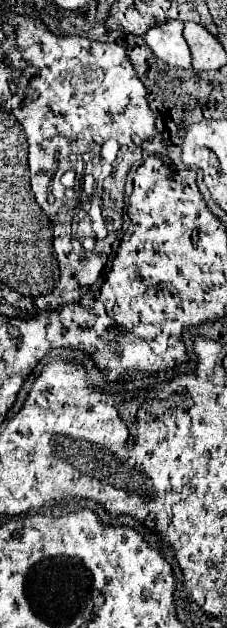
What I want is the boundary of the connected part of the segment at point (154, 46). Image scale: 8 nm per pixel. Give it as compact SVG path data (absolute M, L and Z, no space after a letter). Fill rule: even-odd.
M167 21L165 25L153 27L145 33L147 47L159 57L163 63L171 67L187 69L191 67L191 53L187 41L183 39L183 23L181 21Z

